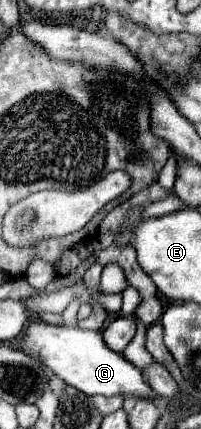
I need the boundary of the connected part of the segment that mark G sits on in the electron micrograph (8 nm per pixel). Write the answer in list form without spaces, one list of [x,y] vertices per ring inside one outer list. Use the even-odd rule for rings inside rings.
[[[28,321],[22,335],[18,337],[18,347],[44,363],[56,377],[64,383],[72,385],[74,389],[86,395],[138,395],[146,399],[156,399],[158,395],[144,383],[140,369],[130,365],[122,355],[110,351],[96,331],[84,331],[80,327],[66,327],[66,325],[48,325],[42,321]]]

